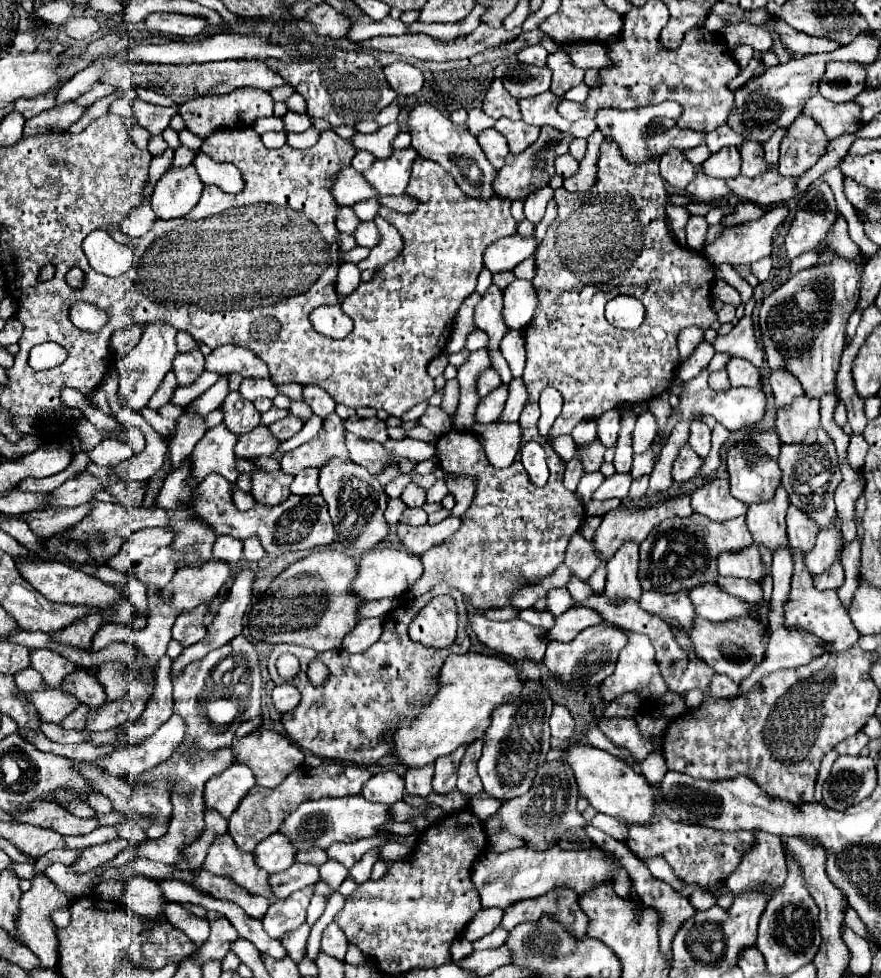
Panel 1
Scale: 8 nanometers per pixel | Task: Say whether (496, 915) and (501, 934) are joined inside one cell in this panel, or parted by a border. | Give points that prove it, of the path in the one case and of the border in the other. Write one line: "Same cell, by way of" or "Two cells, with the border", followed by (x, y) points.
Two cells, with the border (472, 942), (482, 939), (483, 937), (485, 937), (485, 935), (489, 935), (489, 933), (492, 933), (497, 927), (500, 926)

